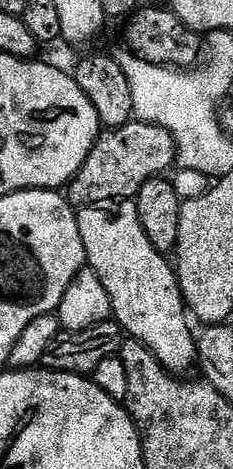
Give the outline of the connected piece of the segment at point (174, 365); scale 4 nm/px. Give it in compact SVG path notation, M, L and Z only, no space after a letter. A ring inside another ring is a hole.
M122 200L113 208L105 205L88 206L79 209L77 216L80 236L86 249L86 261L89 269L94 270L96 276L100 276L104 292L108 292L113 321L117 322L133 341L144 344L169 374L189 375L189 370L195 369L198 360L198 340L195 331L190 331L191 319L188 317L186 301L182 299L182 289L175 267L171 259L160 253L152 240L148 240L140 224L137 201Z

